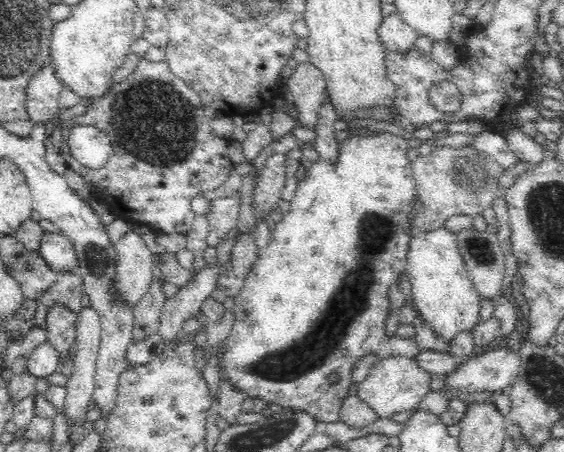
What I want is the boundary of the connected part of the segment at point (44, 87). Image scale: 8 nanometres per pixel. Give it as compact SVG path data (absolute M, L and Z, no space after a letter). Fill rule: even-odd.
M51 59L30 78L25 89L25 108L33 123L56 119L62 86Z

